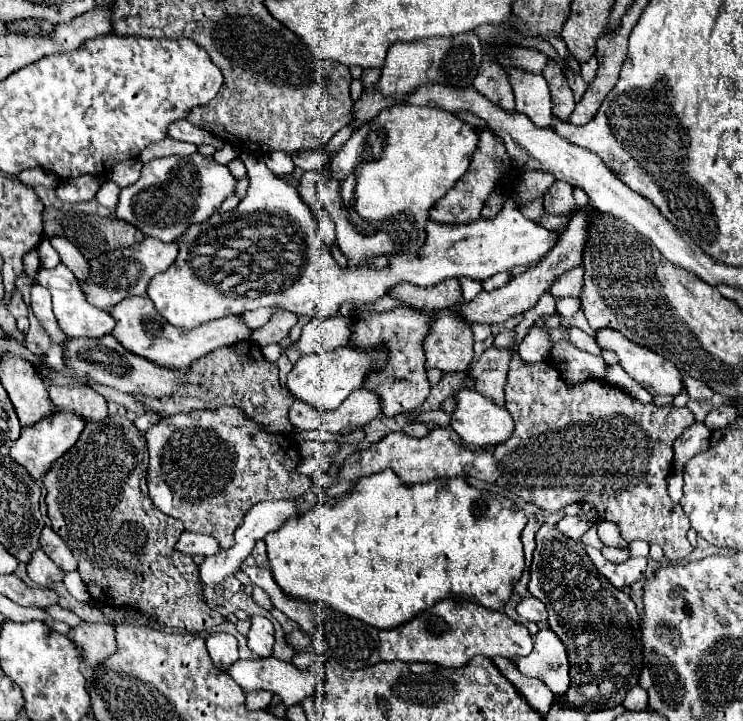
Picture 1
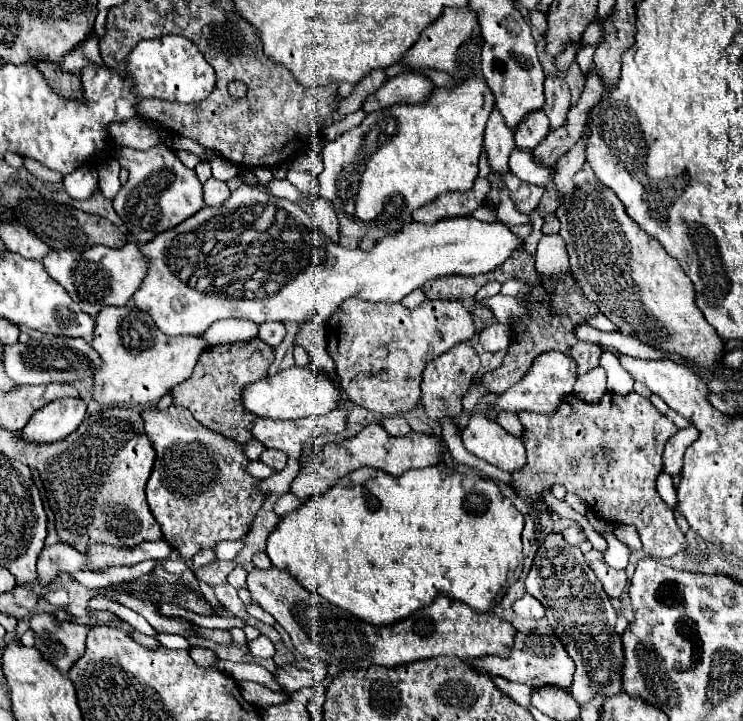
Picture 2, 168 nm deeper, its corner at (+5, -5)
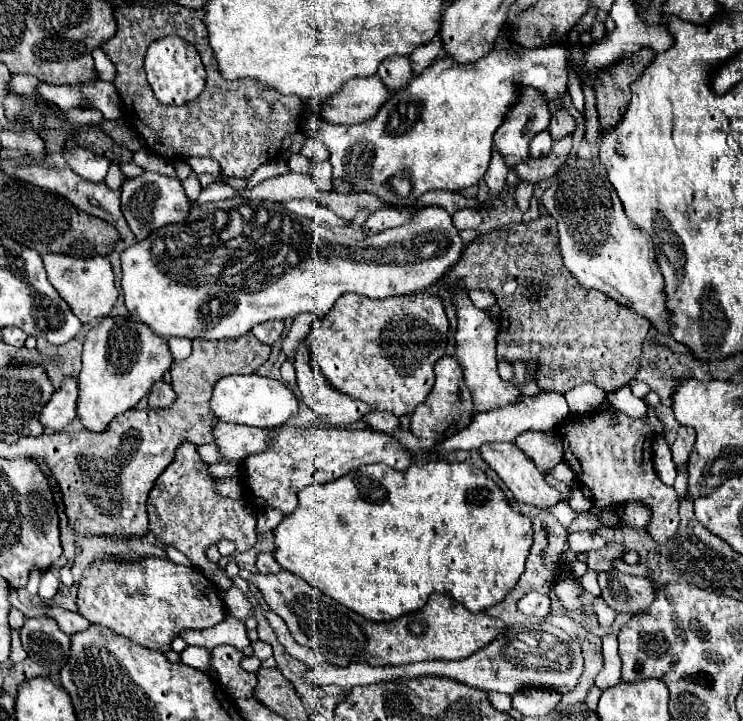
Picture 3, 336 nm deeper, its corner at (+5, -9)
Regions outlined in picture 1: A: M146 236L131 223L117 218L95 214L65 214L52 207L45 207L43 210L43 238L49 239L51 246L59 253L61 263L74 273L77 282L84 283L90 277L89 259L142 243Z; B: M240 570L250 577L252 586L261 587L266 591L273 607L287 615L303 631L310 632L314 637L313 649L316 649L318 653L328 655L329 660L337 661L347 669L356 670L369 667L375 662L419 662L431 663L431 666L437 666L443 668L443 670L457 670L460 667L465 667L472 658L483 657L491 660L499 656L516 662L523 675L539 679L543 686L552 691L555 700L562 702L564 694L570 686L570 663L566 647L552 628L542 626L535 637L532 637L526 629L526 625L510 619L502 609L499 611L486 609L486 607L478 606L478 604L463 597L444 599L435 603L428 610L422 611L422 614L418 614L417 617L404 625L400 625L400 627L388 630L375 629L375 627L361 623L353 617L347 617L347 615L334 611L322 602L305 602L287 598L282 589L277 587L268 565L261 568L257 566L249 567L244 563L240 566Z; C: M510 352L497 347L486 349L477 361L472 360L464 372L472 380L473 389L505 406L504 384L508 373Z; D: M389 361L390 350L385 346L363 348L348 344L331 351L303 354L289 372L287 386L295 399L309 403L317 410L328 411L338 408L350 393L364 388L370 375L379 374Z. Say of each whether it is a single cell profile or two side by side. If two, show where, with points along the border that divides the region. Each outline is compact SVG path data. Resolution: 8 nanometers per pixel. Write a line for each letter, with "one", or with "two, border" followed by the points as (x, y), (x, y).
A: two, border (49, 240), (55, 234), (65, 236), (87, 260)
B: two, border (533, 637), (532, 650), (528, 654), (519, 657), (516, 661)
C: one
D: one

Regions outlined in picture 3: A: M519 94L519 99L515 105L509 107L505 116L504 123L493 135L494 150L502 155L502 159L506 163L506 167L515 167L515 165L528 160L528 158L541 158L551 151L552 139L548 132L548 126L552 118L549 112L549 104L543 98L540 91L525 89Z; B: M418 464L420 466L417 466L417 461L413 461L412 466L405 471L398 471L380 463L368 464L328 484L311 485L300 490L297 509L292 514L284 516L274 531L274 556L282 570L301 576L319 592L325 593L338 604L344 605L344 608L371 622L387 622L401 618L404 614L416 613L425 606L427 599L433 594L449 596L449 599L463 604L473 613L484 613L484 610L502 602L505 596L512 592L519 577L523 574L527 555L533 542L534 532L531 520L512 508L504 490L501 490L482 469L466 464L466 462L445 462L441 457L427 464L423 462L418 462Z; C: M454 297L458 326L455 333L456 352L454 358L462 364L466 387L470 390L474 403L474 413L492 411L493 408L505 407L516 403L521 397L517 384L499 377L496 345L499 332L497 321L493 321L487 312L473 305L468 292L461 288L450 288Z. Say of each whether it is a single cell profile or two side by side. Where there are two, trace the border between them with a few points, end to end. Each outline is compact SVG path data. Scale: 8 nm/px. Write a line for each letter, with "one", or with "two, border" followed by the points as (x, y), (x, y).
A: two, border (547, 129), (539, 131), (528, 143), (528, 154), (530, 156)
B: one
C: one

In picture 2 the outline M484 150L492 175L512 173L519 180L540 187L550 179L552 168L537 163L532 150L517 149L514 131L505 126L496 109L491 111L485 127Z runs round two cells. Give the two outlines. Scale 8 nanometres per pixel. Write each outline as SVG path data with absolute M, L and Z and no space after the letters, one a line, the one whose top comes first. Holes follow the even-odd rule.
M493 109L484 131L484 150L492 175L510 173L509 157L514 148L514 131L505 126L500 113Z
M514 148L514 152L509 157L510 173L525 183L543 187L550 179L552 168L537 163L531 151Z

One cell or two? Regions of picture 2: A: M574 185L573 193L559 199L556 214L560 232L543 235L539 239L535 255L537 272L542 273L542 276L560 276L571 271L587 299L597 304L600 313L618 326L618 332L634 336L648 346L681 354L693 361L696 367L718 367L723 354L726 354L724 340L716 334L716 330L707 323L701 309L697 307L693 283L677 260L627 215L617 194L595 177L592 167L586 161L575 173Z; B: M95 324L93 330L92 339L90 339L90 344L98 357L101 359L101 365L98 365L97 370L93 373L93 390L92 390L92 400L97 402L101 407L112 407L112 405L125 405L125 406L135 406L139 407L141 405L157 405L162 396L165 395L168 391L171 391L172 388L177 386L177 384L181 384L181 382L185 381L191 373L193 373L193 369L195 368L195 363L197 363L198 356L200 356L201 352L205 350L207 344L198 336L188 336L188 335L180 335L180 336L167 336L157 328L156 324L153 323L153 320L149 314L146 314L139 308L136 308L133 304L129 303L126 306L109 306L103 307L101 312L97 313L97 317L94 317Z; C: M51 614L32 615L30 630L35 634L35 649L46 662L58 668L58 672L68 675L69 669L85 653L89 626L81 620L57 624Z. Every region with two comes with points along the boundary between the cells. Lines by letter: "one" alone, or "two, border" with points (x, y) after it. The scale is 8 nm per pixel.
A: two, border (557, 234), (565, 244), (570, 270)
B: one
C: one

